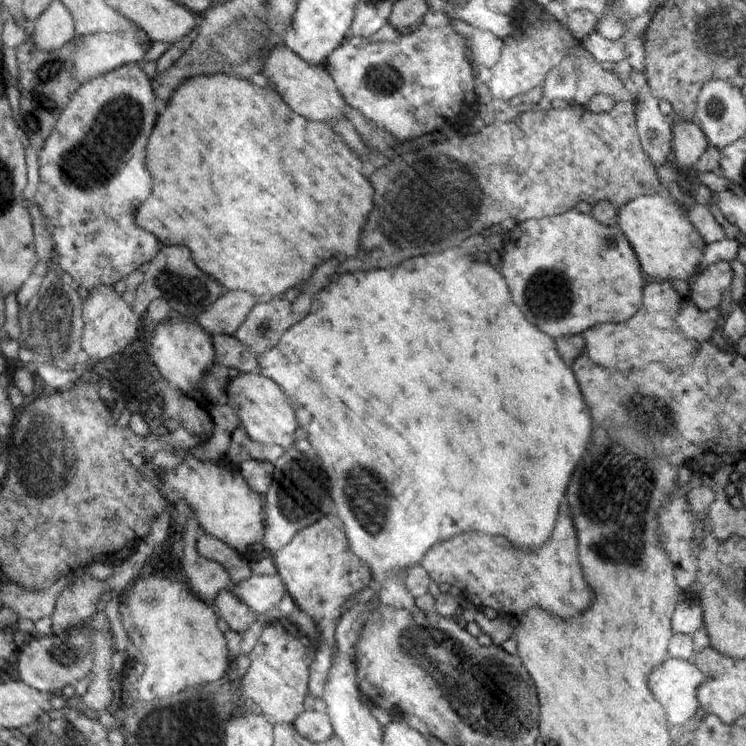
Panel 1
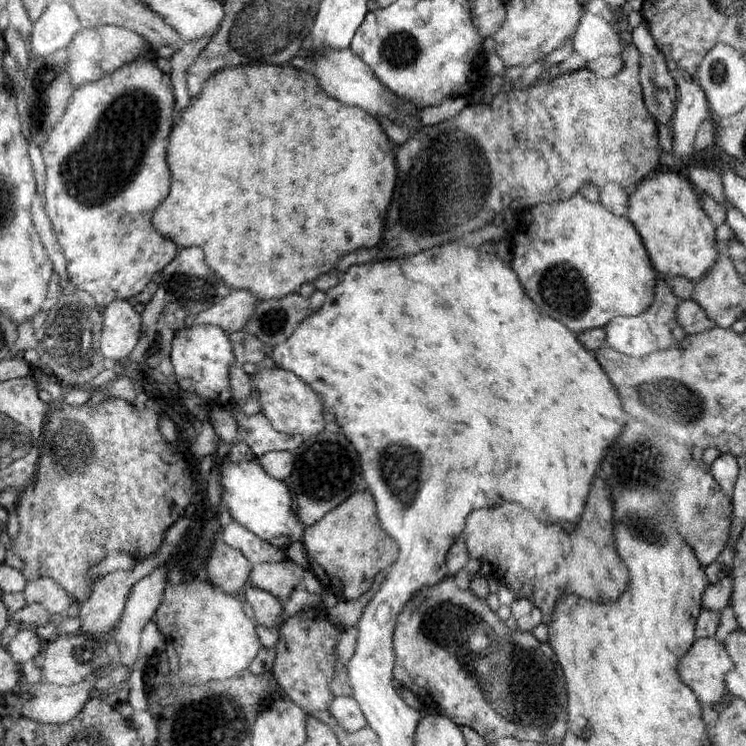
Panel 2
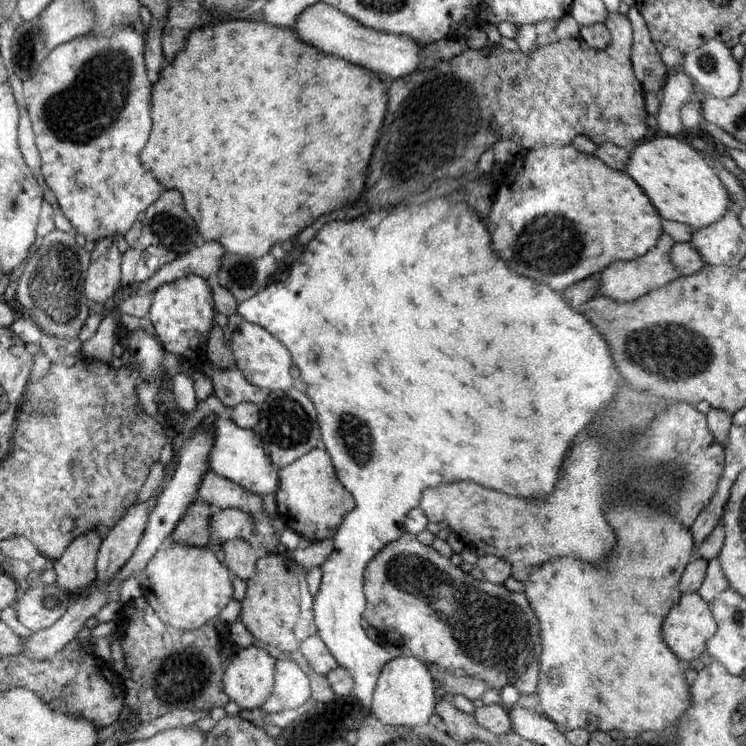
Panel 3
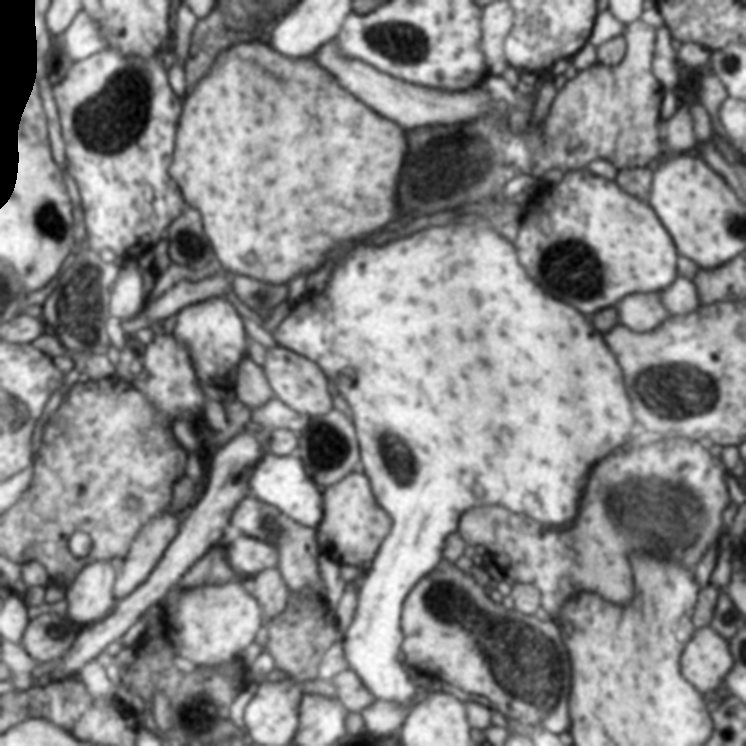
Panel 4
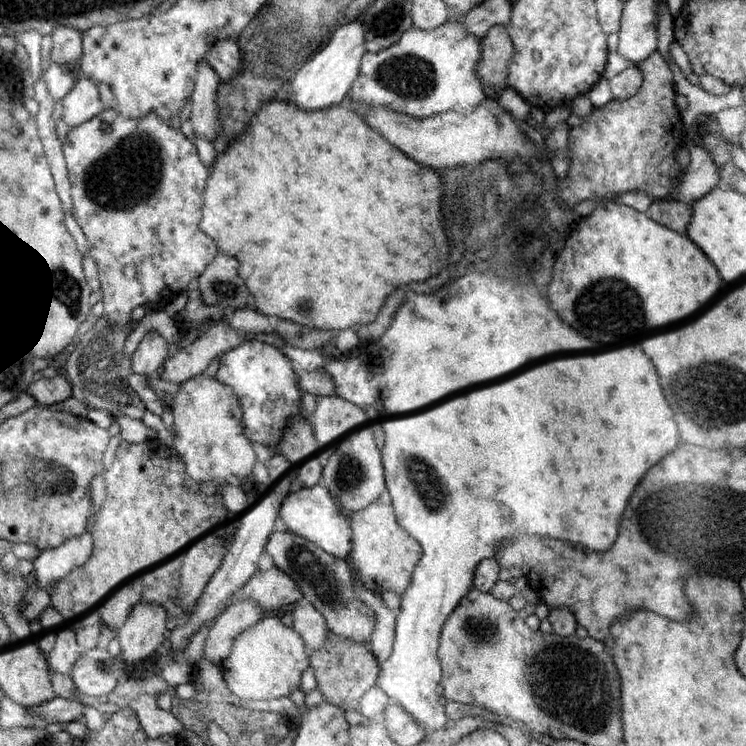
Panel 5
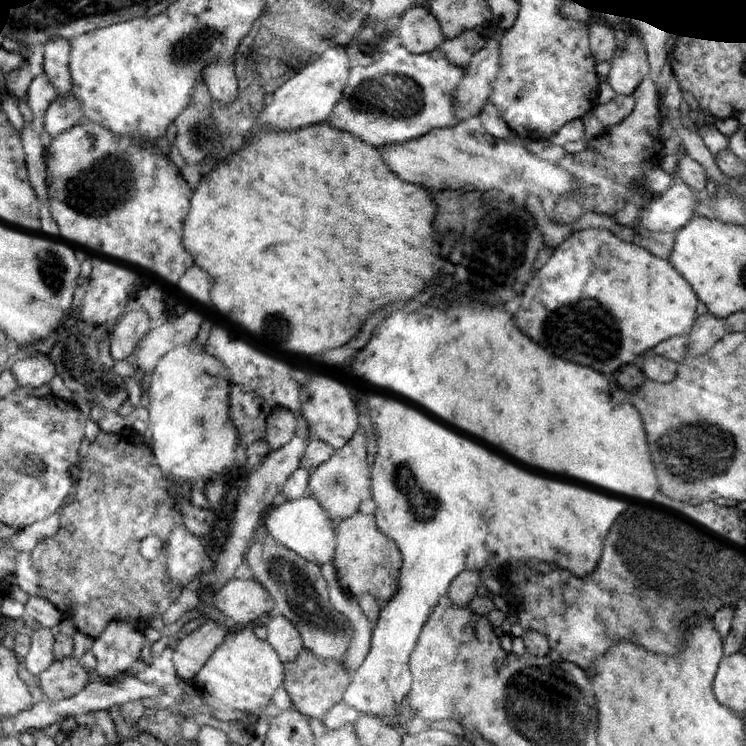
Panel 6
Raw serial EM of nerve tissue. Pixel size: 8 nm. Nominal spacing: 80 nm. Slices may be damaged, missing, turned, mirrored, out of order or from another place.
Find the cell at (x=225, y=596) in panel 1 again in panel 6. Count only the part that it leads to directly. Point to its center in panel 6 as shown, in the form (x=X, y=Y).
(x=281, y=633)

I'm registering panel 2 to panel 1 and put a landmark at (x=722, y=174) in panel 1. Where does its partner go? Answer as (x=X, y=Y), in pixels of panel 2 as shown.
(x=730, y=146)

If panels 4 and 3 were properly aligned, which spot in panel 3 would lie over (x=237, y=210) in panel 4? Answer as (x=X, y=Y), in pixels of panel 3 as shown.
(x=218, y=187)

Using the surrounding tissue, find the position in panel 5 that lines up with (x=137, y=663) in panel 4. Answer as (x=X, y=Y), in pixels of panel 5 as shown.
(x=192, y=697)

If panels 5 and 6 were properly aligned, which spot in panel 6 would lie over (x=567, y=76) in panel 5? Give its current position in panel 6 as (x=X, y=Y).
(x=559, y=102)

